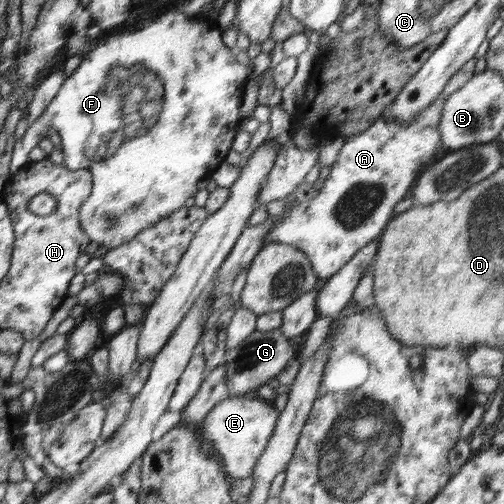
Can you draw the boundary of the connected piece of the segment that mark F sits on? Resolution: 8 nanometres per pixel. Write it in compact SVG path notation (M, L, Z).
M170 10L166 14L162 14L160 18L156 18L152 24L148 24L146 28L135 31L121 30L114 33L104 33L100 42L94 42L86 52L81 64L65 78L60 91L52 98L52 102L46 106L46 110L38 116L36 122L29 124L24 136L16 141L11 156L10 168L11 172L21 167L28 159L28 153L39 144L39 142L47 138L48 130L53 128L58 132L61 138L62 156L64 159L63 166L70 170L90 169L94 173L93 186L88 198L81 206L79 213L79 221L81 229L91 238L95 247L116 248L121 244L130 242L141 230L156 224L159 220L170 216L175 210L182 208L187 203L191 203L192 199L200 190L201 186L225 161L226 155L231 150L231 144L237 135L240 126L240 102L241 96L247 88L248 74L247 67L243 66L236 60L235 51L223 44L221 30L215 20L207 20L203 17L191 17L186 13L178 12L178 10Z

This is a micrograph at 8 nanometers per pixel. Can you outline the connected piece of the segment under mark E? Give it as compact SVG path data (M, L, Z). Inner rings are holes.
M229 396L208 412L199 424L206 446L220 459L228 476L248 478L274 432L279 412L272 403L255 396Z

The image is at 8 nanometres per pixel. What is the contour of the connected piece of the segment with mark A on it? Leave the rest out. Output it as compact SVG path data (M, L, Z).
M476 58L468 60L438 98L408 124L396 124L394 120L380 117L363 133L345 139L327 180L312 200L304 200L292 207L284 199L269 202L266 205L269 217L277 216L277 222L264 239L263 246L282 243L304 251L321 285L356 252L378 239L394 216L394 206L406 198L414 181L441 147L438 125L444 101L474 77L476 65Z

